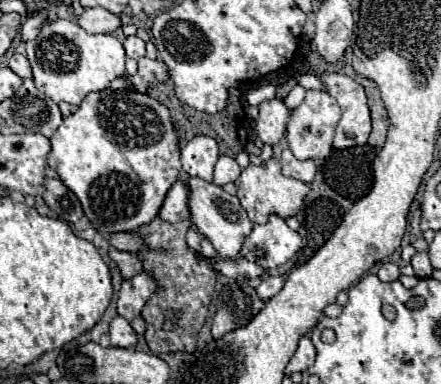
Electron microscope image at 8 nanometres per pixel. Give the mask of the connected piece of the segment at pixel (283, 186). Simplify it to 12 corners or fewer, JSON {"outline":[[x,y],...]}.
{"outline":[[275,158],[249,164],[237,198],[255,224],[301,210],[309,184],[283,176]]}

